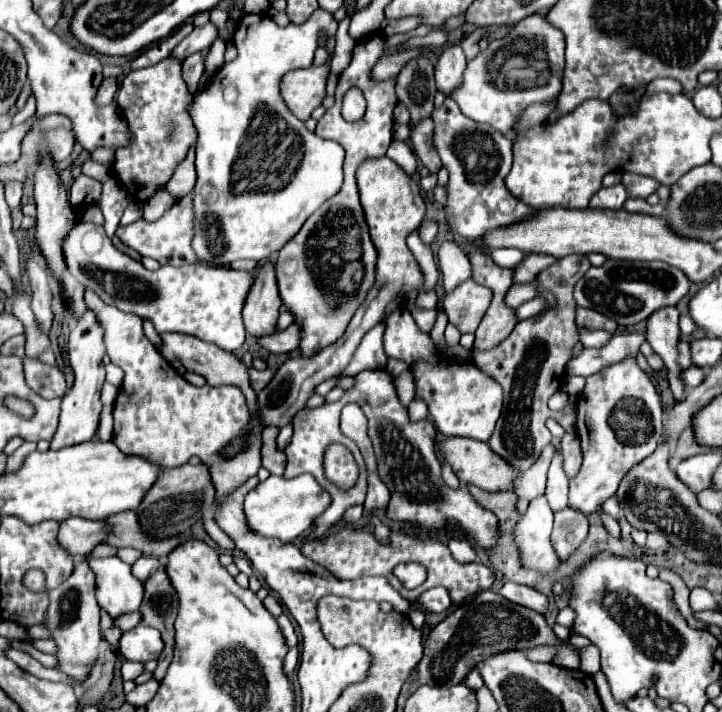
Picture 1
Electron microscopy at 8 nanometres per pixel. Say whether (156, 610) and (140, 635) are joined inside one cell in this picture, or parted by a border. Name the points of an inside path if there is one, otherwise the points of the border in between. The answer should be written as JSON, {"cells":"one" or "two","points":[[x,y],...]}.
{"cells":"two","points":[[148,627],[153,627],[154,629],[160,631],[164,642],[164,650],[162,651],[162,653],[160,653],[158,660]]}

